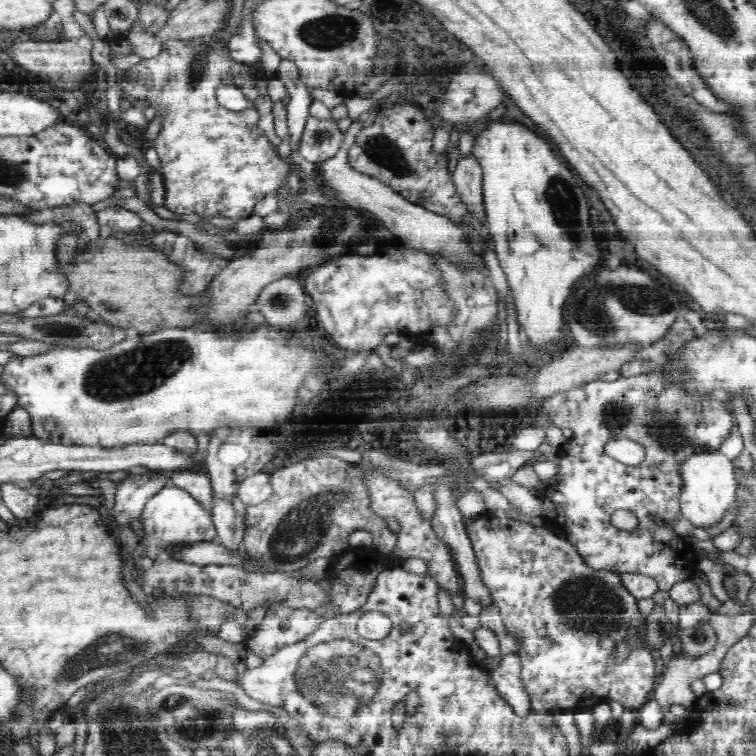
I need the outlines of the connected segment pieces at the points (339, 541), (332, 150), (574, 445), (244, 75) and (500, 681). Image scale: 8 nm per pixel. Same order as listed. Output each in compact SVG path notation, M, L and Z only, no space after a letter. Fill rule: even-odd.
M500 448L496 454L494 452L481 453L474 457L470 462L469 468L454 472L445 464L442 465L425 465L406 462L400 458L392 456L391 460L386 460L384 452L372 449L362 453L362 460L358 464L348 463L338 457L330 457L322 455L321 457L312 457L275 471L269 476L272 485L272 496L268 500L257 504L256 506L246 506L246 516L243 521L246 524L245 535L243 538L243 547L246 547L246 562L242 564L247 574L265 573L274 574L276 572L290 574L304 568L310 562L314 562L316 558L331 558L338 552L346 550L348 547L348 536L354 530L367 530L373 536L373 547L378 551L385 553L392 552L397 542L397 534L388 529L384 517L380 517L374 509L372 509L372 496L370 489L366 485L366 473L382 474L385 478L392 478L393 482L397 482L403 490L407 490L409 494L414 494L417 486L425 484L434 484L441 480L448 484L452 490L454 486L463 481L472 482L475 478L483 478L487 483L498 482L505 478L510 478L512 472L516 472L524 464L532 462L534 459L542 460L544 455L536 450L528 452L528 450L507 450Z
M310 115L297 152L302 158L319 165L336 156L344 144L344 136L345 133L338 127L336 119L320 119Z
M652 371L644 374L639 374L636 376L622 377L606 382L604 380L595 380L592 382L583 383L580 387L576 387L572 390L559 392L554 396L547 398L543 402L543 415L547 416L554 426L558 428L570 428L572 430L572 436L559 448L561 461L559 462L559 472L562 472L562 480L556 481L556 490L548 485L548 492L544 492L542 500L539 500L539 510L541 513L541 504L544 504L544 516L548 518L548 522L554 527L562 526L562 531L569 534L567 540L572 545L575 545L576 550L582 553L582 557L587 561L587 564L594 569L611 569L612 572L621 572L621 574L628 573L638 573L643 575L651 576L658 585L660 590L669 590L672 588L673 584L676 582L688 579L692 577L692 570L686 568L684 564L664 564L664 562L674 562L674 556L676 552L682 548L682 542L678 540L678 536L666 528L666 526L658 526L656 521L652 519L652 516L659 516L662 520L678 520L680 514L682 514L681 506L679 503L679 496L682 490L682 477L680 477L680 464L684 462L684 459L692 454L694 451L707 451L710 449L718 449L722 440L728 436L730 430L732 430L732 425L735 423L734 414L732 409L726 401L713 396L711 393L702 393L702 391L684 391L684 386L686 386L686 381L680 381L679 379L674 379L672 376L667 376L667 373L662 373L661 371ZM610 438L629 438L634 442L644 447L646 451L646 456L644 460L638 464L638 466L628 466L616 459L604 454L604 444L610 440ZM620 508L628 509L634 512L635 516L640 520L640 526L632 532L624 532L624 530L616 530L614 526L610 526L610 516L620 510Z
M168 39L163 42L163 47L158 54L153 59L141 59L136 65L134 65L131 69L123 72L123 77L120 76L118 83L122 86L122 94L121 99L128 98L128 96L132 96L132 98L136 98L136 102L131 106L141 106L143 110L154 110L158 111L160 116L163 116L163 128L159 133L159 136L154 141L154 148L158 153L160 162L161 162L161 176L163 177L164 186L166 186L166 202L164 202L164 206L168 206L168 210L172 210L174 214L200 214L200 216L216 216L216 217L226 217L232 220L250 218L250 216L254 215L254 208L256 203L259 200L262 200L264 197L267 197L269 194L278 195L281 201L288 197L288 193L290 192L290 182L288 182L288 170L292 167L292 162L281 155L278 155L278 149L276 146L273 146L268 140L268 136L264 133L264 131L258 129L258 122L260 122L260 114L258 113L258 108L246 108L246 110L240 110L240 112L234 112L232 110L228 110L224 108L216 98L216 91L220 85L232 85L238 86L246 99L248 101L256 102L258 100L258 96L260 96L260 90L258 90L258 82L256 82L255 70L252 69L252 65L242 64L240 62L236 62L230 59L230 53L228 53L228 42L213 42L209 43L200 43L197 40L178 40L178 39ZM200 54L206 54L206 65L202 68L202 76L200 78L195 78L194 73L192 72L192 64L196 61L196 58L200 56Z
M512 653L501 656L499 665L490 673L501 698L513 708L528 708L531 699L522 683L522 661Z

